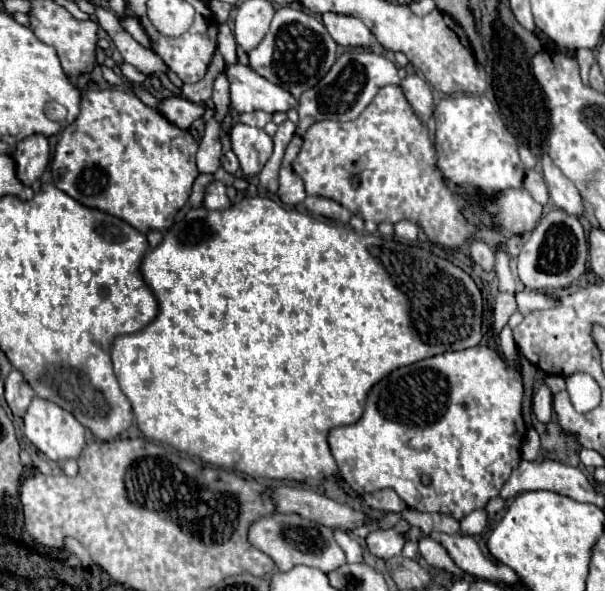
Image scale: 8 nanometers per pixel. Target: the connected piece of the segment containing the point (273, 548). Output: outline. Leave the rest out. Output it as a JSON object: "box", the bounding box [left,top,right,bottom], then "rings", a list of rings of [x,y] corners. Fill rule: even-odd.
{"box":[248,513,346,573],"rings":[[[284,513],[264,515],[250,525],[248,541],[256,549],[266,553],[280,571],[288,571],[294,565],[308,565],[308,567],[316,567],[316,569],[328,573],[346,563],[344,551],[338,547],[338,543],[332,537],[332,529],[328,529],[320,523],[308,521],[300,515],[284,515]]]}

